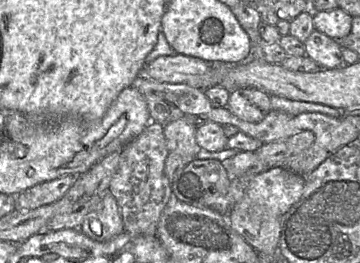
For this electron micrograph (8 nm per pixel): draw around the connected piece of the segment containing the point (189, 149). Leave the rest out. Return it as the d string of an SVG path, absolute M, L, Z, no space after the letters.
M186 119L164 125L164 135L169 152L182 156L186 163L196 158L201 149L196 142L197 126Z

